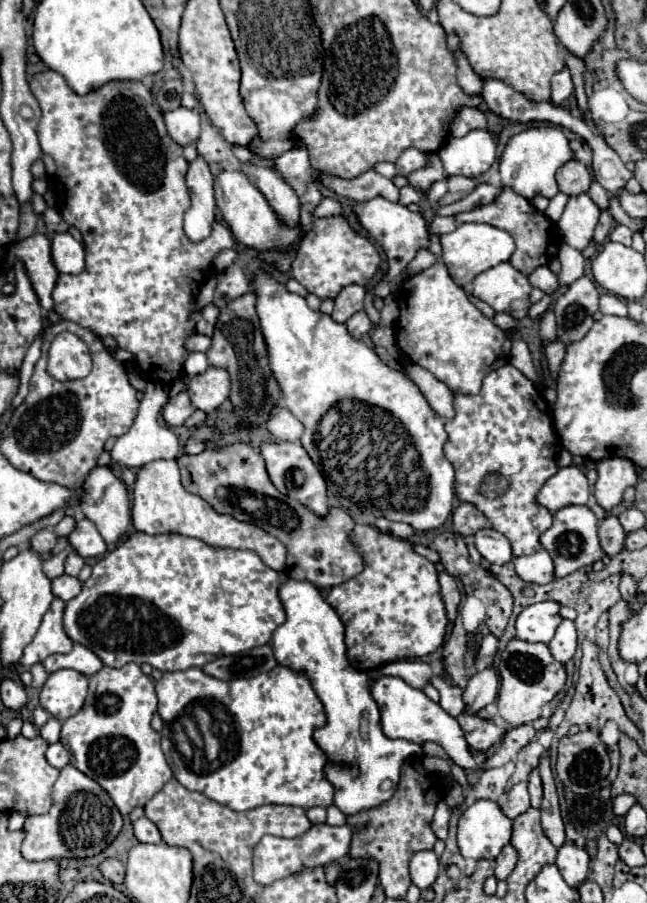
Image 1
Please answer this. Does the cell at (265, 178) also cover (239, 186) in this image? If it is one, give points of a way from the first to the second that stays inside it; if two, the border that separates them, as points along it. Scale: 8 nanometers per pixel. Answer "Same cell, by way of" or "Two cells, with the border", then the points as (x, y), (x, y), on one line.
Two cells, with the border (241, 168), (250, 180), (250, 183), (268, 200), (270, 207), (280, 218), (282, 225), (292, 229), (299, 226)

